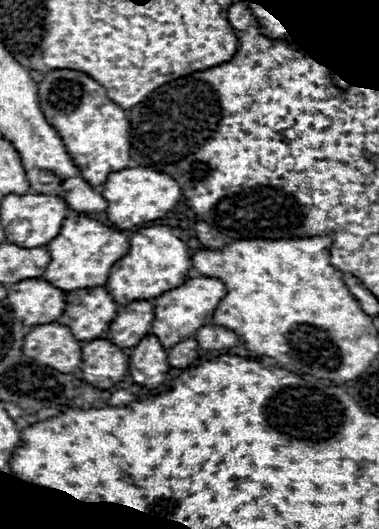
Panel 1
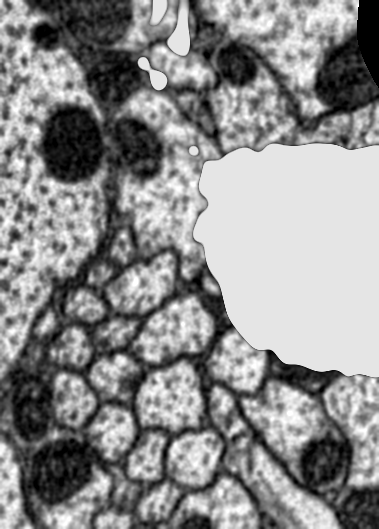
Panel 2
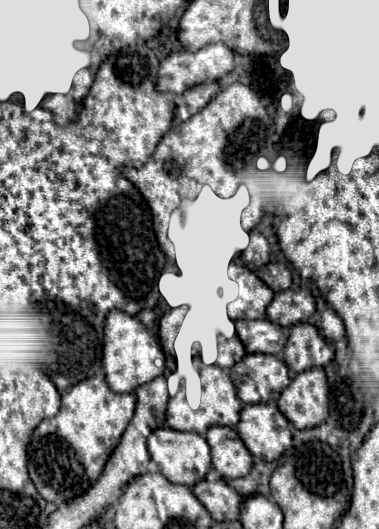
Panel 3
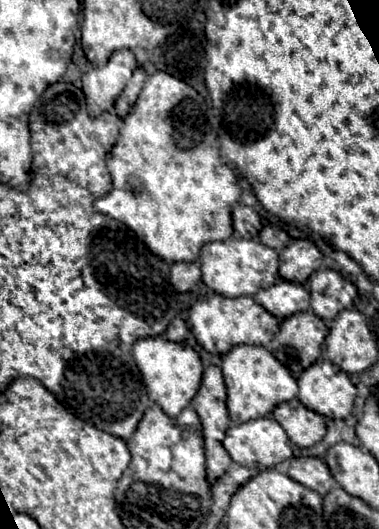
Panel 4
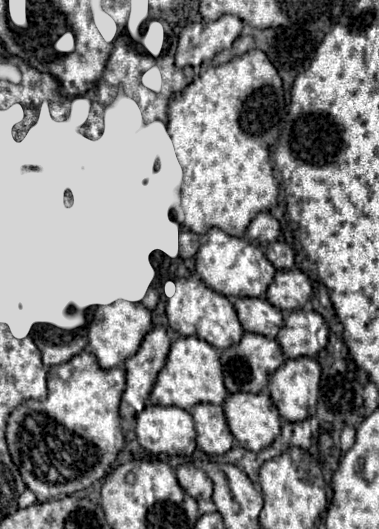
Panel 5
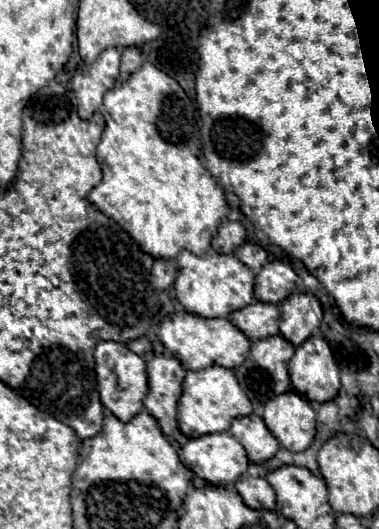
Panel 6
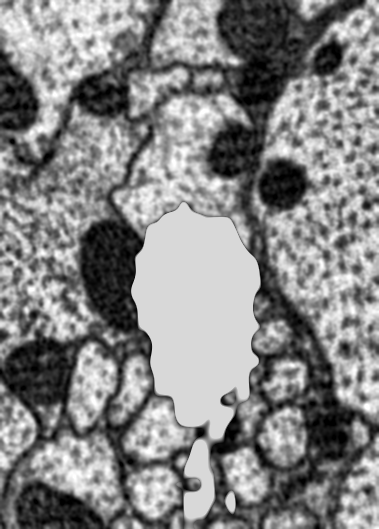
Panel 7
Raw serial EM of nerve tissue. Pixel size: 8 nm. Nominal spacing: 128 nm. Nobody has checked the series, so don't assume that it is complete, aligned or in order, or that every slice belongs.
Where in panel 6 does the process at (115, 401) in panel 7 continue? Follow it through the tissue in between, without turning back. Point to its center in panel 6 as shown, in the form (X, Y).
(166, 372)

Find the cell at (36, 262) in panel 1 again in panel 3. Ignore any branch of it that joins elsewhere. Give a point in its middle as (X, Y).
(233, 459)

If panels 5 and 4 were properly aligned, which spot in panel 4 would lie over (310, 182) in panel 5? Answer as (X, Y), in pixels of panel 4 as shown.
(265, 156)

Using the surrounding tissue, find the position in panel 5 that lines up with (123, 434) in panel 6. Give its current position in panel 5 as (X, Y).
(87, 384)

